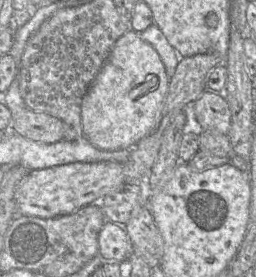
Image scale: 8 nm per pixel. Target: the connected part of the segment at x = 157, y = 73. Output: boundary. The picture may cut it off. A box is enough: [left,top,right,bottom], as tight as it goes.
[81,30,170,151]

